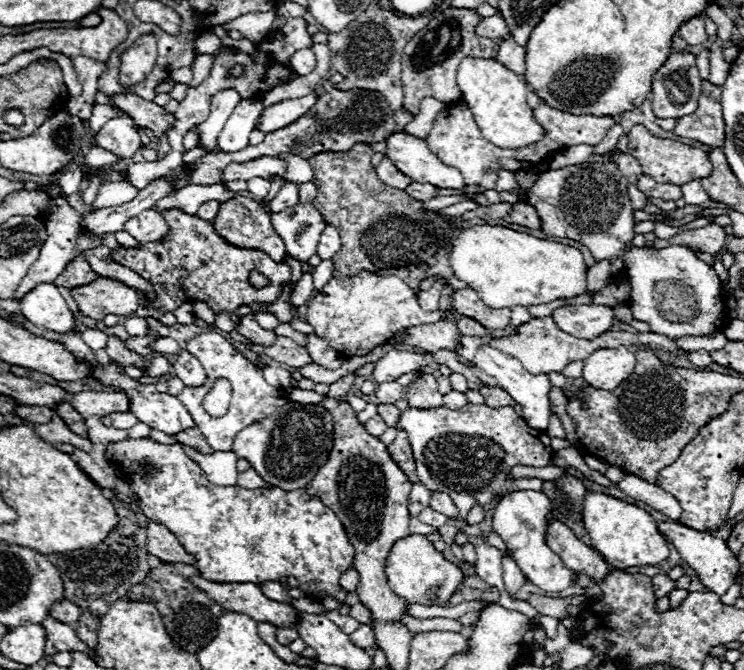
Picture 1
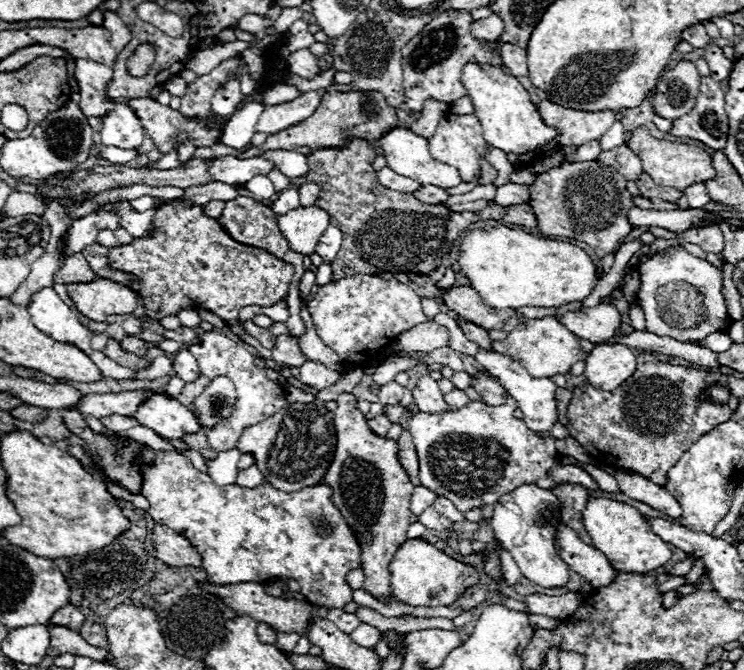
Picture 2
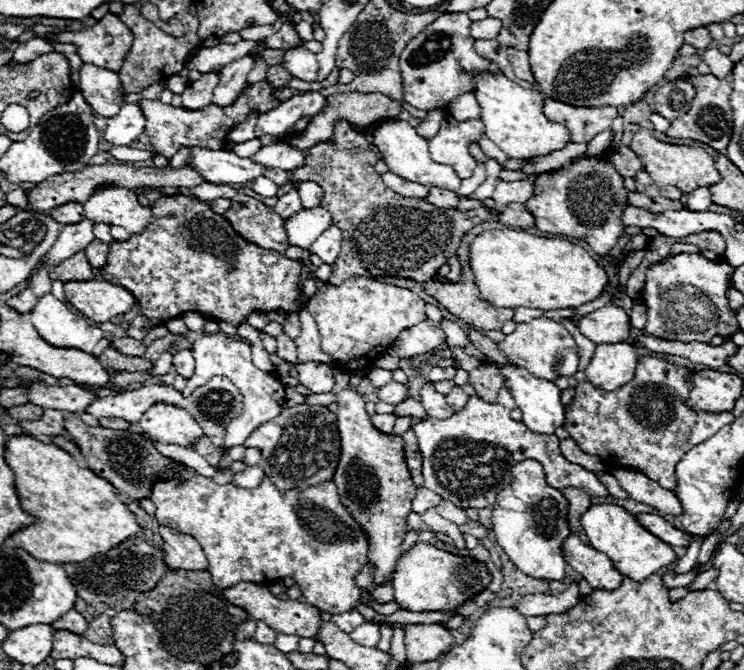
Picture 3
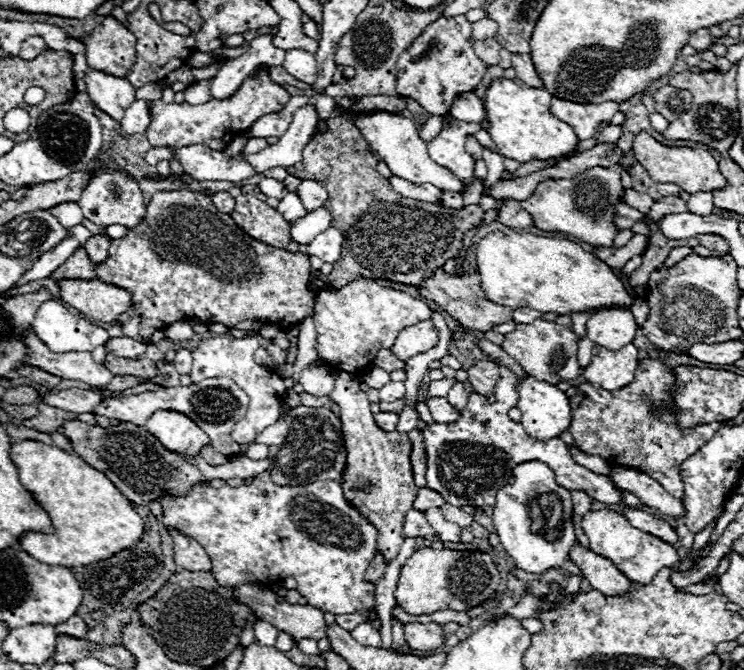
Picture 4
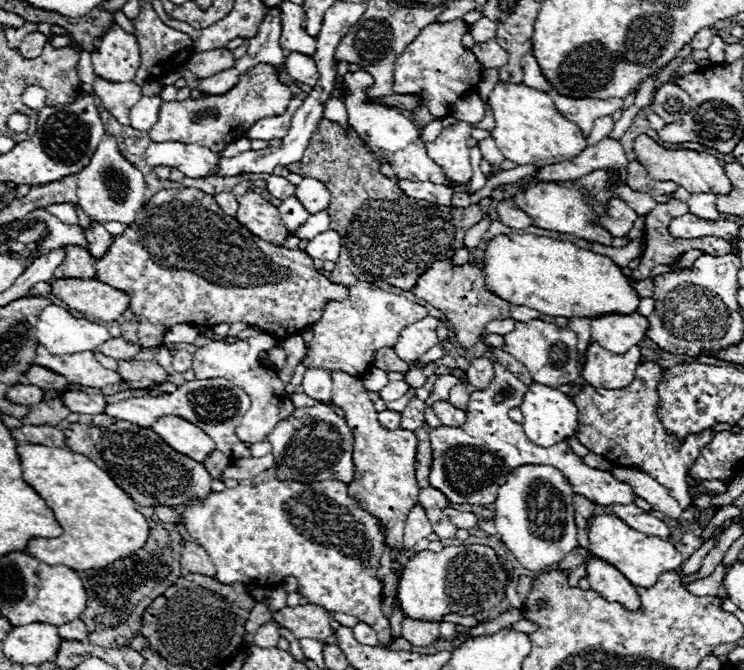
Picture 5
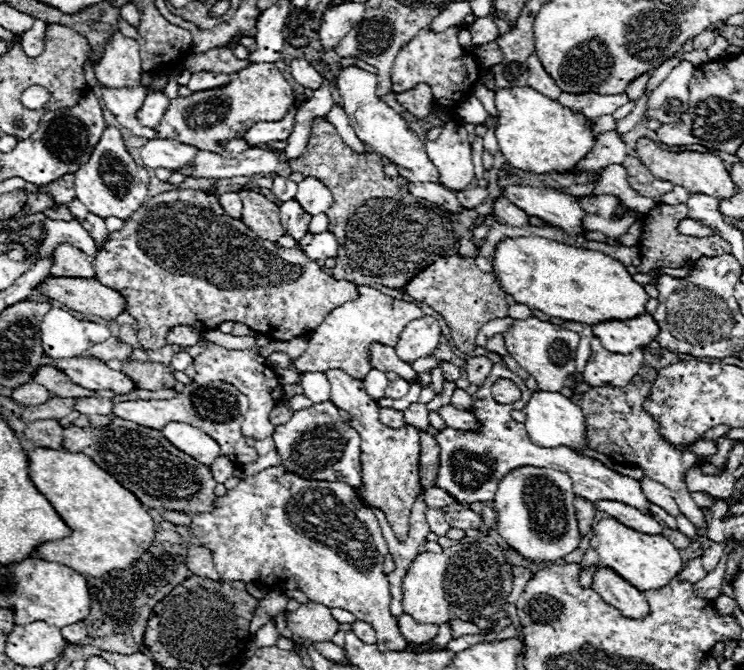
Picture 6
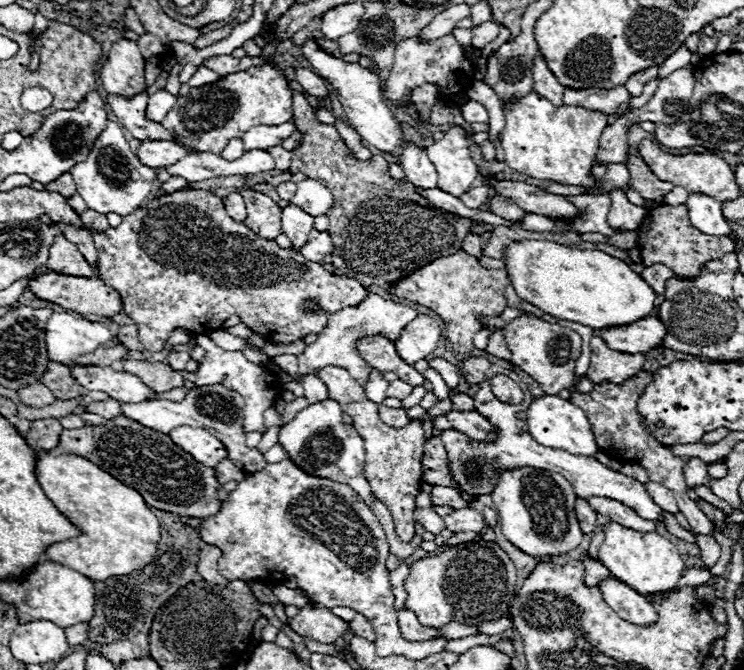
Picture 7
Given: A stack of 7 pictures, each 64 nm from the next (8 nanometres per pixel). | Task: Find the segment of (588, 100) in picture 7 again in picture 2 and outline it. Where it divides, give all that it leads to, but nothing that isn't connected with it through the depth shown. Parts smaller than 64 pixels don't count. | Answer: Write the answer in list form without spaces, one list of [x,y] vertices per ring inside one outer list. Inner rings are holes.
[[[542,100],[538,104],[538,112],[548,126],[556,126],[562,132],[558,140],[550,144],[548,148],[588,144],[600,138],[616,120],[616,112],[612,110],[582,112],[582,110],[562,108],[558,104],[552,104],[550,100]]]

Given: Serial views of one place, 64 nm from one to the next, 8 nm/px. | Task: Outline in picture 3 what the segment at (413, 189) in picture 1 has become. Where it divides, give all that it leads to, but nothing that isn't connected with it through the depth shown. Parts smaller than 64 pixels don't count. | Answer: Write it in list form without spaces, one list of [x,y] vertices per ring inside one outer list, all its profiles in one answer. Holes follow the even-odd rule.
[[[432,188],[430,196],[426,200],[432,204],[438,204],[438,206],[444,206],[444,208],[456,208],[458,206],[458,196],[450,190],[444,190],[444,188]]]

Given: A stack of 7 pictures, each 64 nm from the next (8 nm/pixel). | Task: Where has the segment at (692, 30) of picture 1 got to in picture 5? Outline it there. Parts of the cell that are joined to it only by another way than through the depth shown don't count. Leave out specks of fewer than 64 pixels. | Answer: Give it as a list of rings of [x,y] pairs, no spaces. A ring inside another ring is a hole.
[[[704,28],[704,30],[700,30],[700,32],[694,36],[694,40],[690,42],[690,46],[692,46],[694,50],[706,50],[706,48],[710,46],[712,38],[714,38],[712,30],[710,30],[710,28]]]

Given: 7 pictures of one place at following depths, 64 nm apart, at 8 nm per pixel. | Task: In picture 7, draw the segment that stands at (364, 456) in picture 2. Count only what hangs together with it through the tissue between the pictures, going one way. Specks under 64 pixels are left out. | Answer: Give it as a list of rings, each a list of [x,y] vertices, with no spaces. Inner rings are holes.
[[[326,366],[314,372],[328,388],[328,396],[336,400],[346,414],[354,418],[356,432],[364,438],[366,446],[366,464],[364,464],[364,476],[378,500],[386,504],[390,510],[396,532],[402,538],[402,542],[412,542],[416,536],[414,526],[414,500],[422,486],[422,456],[424,456],[424,424],[422,420],[412,420],[404,428],[390,428],[378,418],[378,404],[370,402],[364,394],[364,388],[344,370],[338,366]]]

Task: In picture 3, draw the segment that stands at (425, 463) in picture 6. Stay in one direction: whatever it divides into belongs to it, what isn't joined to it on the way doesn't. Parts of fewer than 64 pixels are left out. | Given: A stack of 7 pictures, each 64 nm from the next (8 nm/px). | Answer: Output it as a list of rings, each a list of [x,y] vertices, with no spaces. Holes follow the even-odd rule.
[[[408,430],[408,432],[402,434],[402,438],[404,438],[404,444],[406,444],[404,456],[406,456],[406,464],[410,468],[410,476],[412,476],[414,484],[420,488],[424,484],[424,478],[422,478],[422,454],[420,454],[420,448],[418,448],[416,434],[412,430]]]

